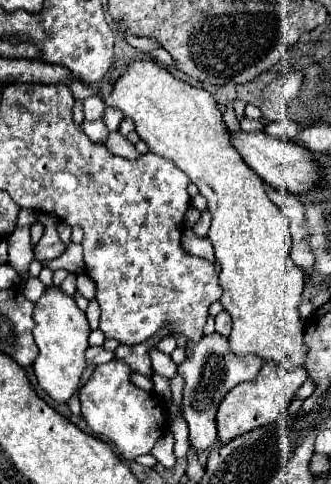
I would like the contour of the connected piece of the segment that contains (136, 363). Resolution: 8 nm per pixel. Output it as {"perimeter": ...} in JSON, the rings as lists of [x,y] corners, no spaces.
{"perimeter":[[[167,327],[157,331],[153,337],[149,337],[147,341],[139,343],[139,345],[119,345],[115,349],[115,357],[129,363],[129,367],[133,367],[135,373],[143,373],[143,375],[151,375],[153,369],[151,369],[151,359],[149,359],[149,353],[151,349],[157,345],[157,341],[167,335]]]}

